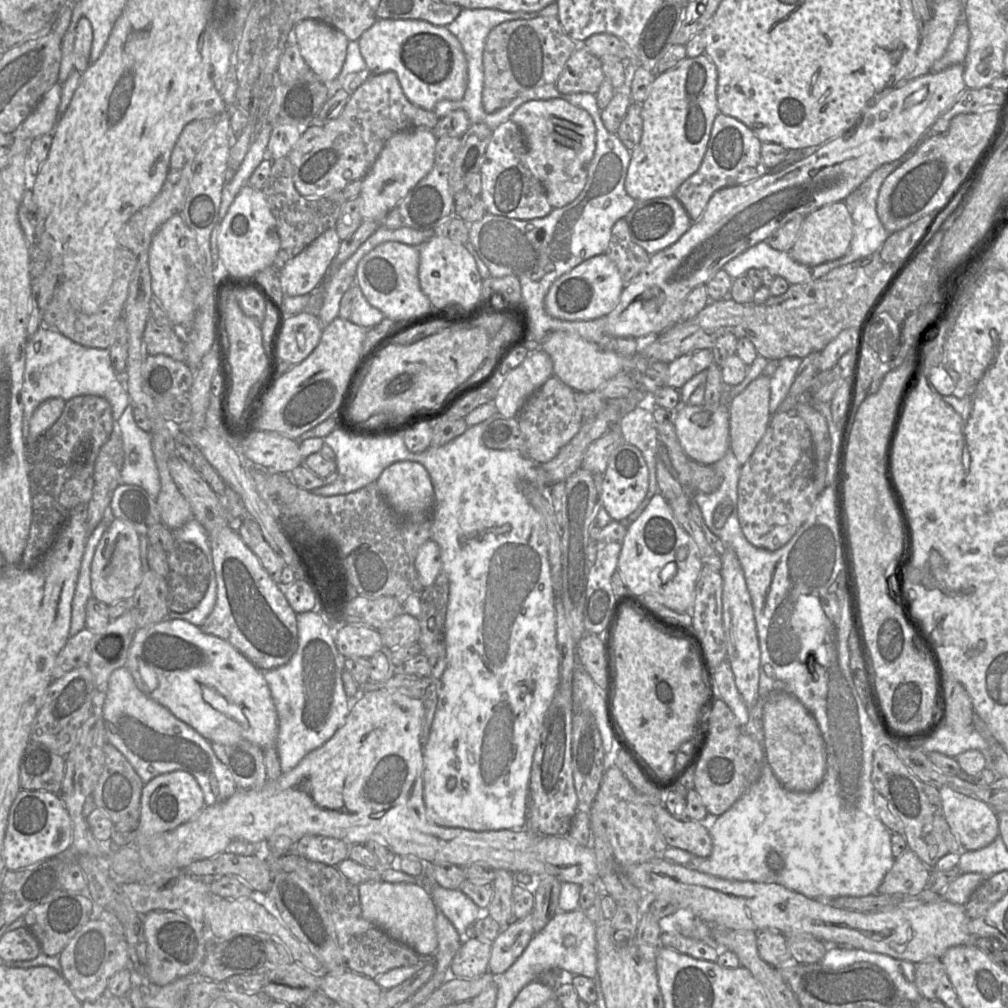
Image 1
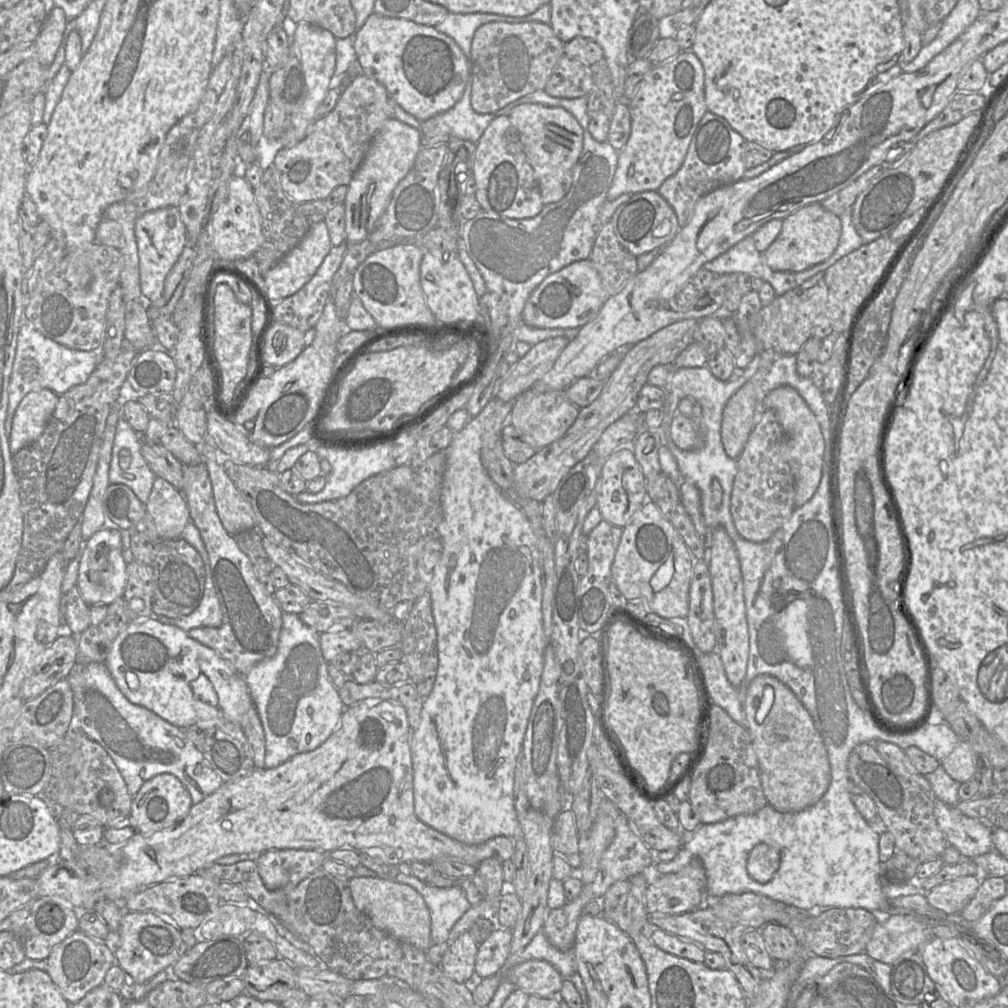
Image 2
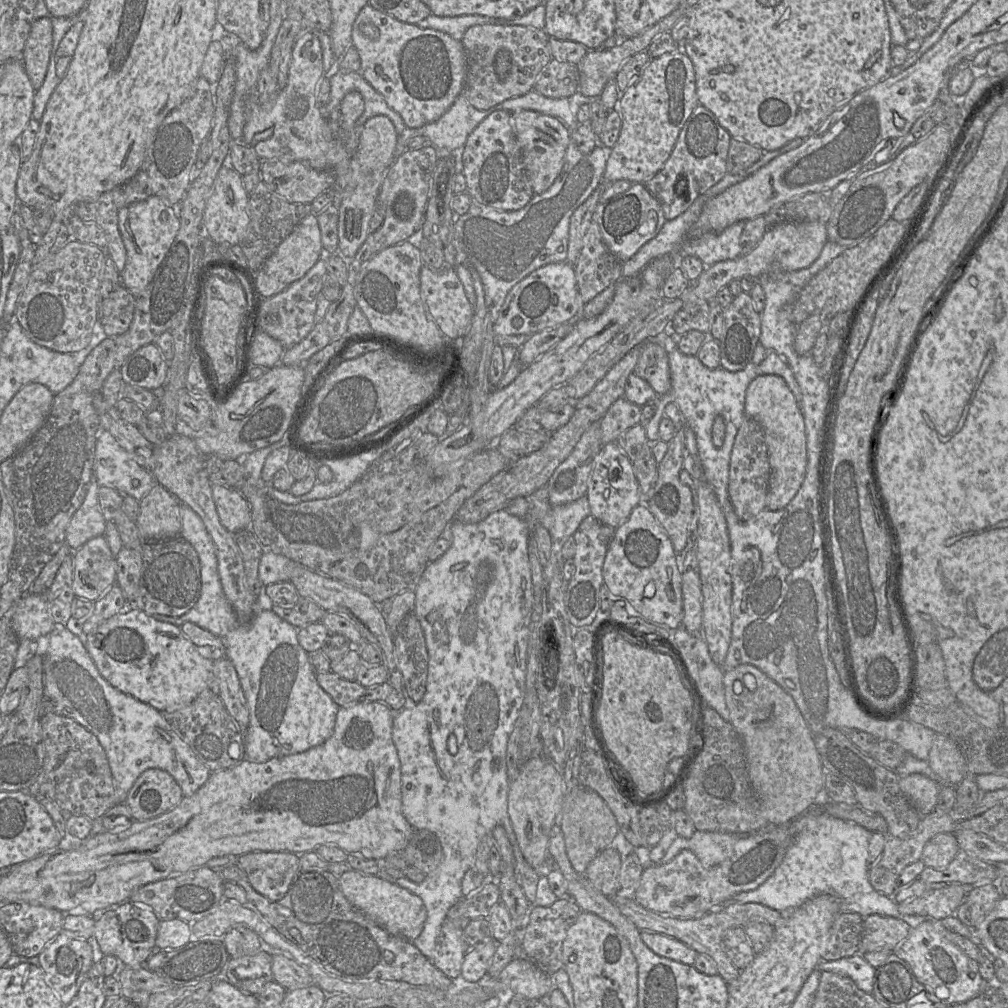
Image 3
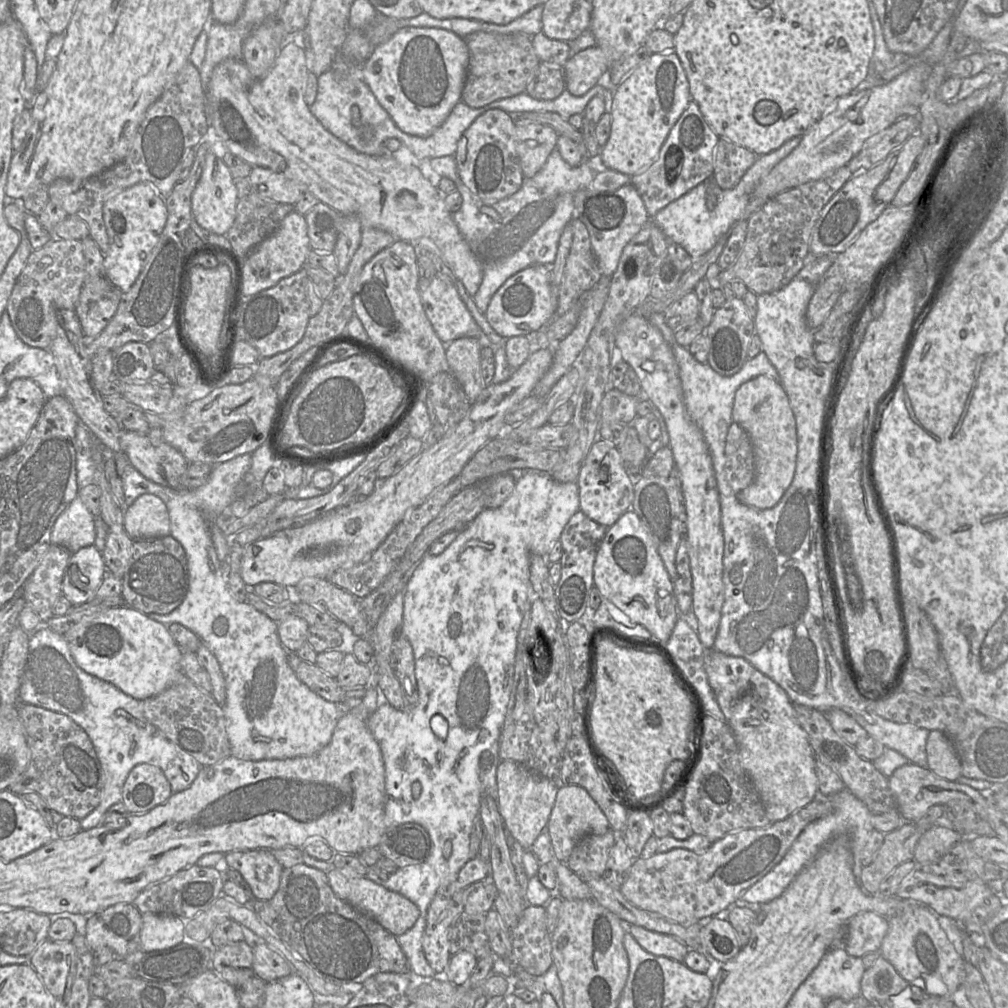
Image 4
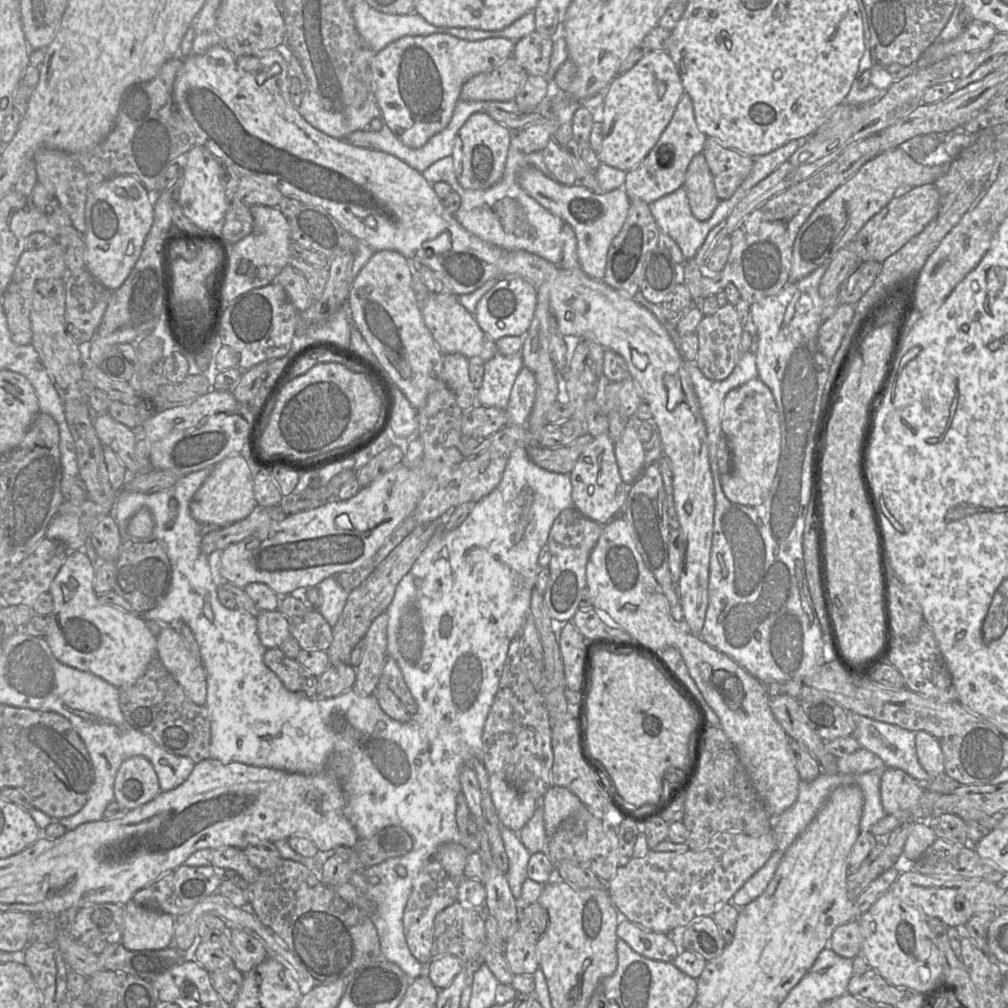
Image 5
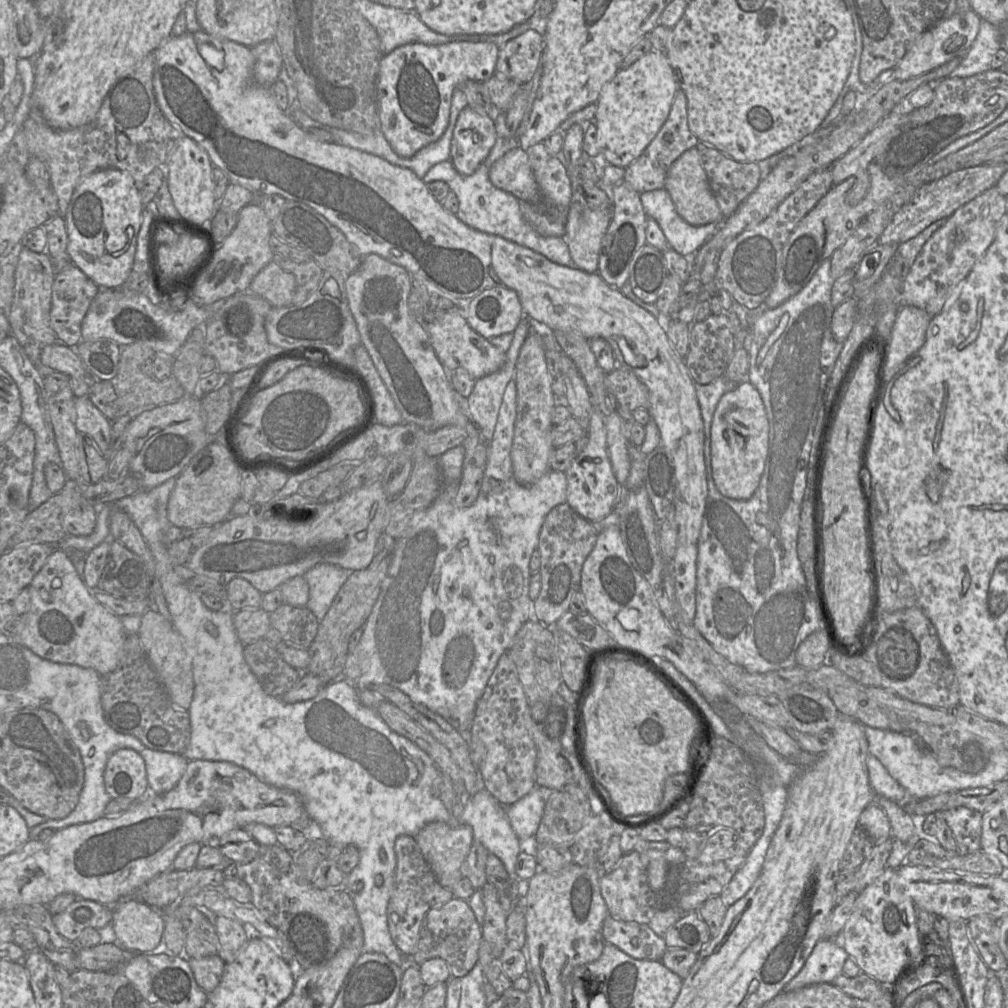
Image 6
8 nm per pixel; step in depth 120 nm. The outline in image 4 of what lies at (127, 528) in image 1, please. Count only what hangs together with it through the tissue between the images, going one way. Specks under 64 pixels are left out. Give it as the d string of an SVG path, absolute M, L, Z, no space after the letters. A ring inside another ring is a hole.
M95 545L81 548L70 555L62 594L73 606L84 604L96 596L107 573L102 553Z

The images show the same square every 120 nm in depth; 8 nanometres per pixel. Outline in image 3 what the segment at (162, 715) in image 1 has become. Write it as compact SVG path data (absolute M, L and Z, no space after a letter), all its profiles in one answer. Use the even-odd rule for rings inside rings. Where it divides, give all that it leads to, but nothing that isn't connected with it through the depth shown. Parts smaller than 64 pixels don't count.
M56 625L48 637L49 645L42 655L44 697L50 704L47 711L75 720L98 739L109 761L118 804L125 803L137 778L150 768L167 771L187 797L208 781L212 772L172 729L162 713L107 682L78 635L63 625Z

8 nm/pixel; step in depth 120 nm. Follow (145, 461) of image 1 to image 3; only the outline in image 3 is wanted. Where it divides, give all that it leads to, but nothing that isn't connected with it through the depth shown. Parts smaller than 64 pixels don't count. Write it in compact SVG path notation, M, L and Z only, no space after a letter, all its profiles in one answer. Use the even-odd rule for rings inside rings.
M101 427L96 439L93 474L99 486L114 488L137 501L141 501L158 484L151 472L135 462L115 438L108 431L102 431Z

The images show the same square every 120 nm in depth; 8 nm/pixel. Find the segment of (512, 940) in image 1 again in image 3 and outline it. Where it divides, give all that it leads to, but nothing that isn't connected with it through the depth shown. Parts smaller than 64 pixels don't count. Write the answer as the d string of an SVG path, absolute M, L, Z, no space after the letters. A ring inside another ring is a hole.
M489 936L467 950L460 976L468 982L477 982L488 976L488 969L496 947L497 943Z

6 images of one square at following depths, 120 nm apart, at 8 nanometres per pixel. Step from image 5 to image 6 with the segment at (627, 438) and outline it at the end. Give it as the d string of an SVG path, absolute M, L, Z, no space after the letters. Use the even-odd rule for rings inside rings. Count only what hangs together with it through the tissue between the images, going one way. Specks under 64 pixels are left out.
M617 412L603 418L606 436L607 451L614 475L620 485L624 485L631 469L629 456L629 440L622 432L622 421Z

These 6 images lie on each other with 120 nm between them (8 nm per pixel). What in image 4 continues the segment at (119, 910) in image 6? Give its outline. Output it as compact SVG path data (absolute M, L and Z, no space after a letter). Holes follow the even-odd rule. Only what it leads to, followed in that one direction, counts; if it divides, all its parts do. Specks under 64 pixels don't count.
M142 914L140 950L166 950L185 939L185 921L176 916Z

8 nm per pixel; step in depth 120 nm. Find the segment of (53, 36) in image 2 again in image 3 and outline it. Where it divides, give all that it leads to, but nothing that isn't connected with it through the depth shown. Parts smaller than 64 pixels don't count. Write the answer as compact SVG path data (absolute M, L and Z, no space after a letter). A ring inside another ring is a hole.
M51 18L36 19L26 40L22 64L34 90L38 90L45 79L53 46Z

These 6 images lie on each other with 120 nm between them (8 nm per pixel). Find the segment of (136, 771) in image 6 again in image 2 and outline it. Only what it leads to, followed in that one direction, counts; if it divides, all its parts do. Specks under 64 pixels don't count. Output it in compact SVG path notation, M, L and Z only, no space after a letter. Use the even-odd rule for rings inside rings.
M161 773L147 780L133 795L130 817L137 831L150 834L171 827L190 811L193 801L183 783L171 773Z

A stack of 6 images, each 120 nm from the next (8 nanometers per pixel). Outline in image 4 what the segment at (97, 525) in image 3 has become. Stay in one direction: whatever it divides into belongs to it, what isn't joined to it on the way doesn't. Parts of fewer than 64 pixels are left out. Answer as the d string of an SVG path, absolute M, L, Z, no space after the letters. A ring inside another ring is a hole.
M76 497L58 516L52 527L50 538L52 544L56 544L70 553L94 545L96 539L95 516L79 497Z

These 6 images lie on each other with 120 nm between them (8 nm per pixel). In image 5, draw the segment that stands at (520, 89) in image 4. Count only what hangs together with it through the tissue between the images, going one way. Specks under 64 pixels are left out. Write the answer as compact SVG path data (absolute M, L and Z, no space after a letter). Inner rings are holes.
M512 56L490 72L470 78L462 87L460 99L466 101L514 100L528 73Z

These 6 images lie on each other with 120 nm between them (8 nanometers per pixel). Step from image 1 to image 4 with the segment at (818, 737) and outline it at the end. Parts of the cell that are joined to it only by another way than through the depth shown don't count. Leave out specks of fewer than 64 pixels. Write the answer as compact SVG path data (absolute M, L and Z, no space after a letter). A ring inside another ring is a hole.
M706 651L705 670L717 702L737 742L743 770L754 785L768 818L780 821L812 802L818 795L815 754L793 711L786 692L742 657Z

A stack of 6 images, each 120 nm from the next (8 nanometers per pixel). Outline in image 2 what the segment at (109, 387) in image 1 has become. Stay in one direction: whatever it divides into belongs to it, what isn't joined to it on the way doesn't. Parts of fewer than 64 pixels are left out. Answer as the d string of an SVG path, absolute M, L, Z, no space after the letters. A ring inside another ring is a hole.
M24 322L18 332L9 382L8 410L5 422L7 434L10 432L15 411L26 394L49 389L60 396L72 387L84 383L103 358L103 353L96 353L94 350L75 350L58 344L37 331L31 322Z

